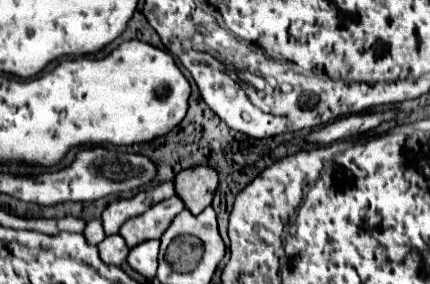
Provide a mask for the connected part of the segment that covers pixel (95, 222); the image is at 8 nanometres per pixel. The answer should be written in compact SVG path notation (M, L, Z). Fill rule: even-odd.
M92 219L88 221L86 229L84 229L84 237L90 245L98 245L106 235L104 235L104 227L102 227L102 221L100 219Z

